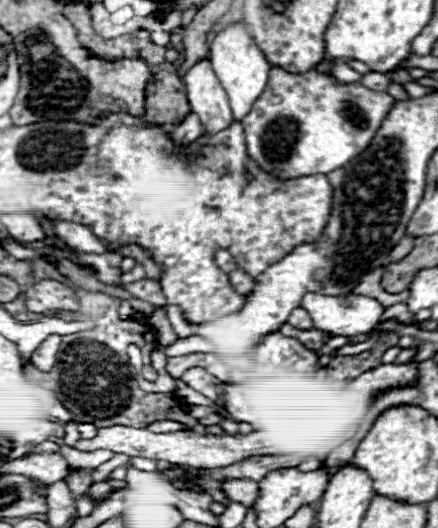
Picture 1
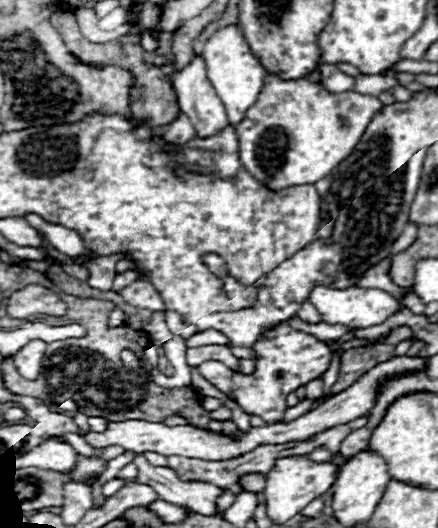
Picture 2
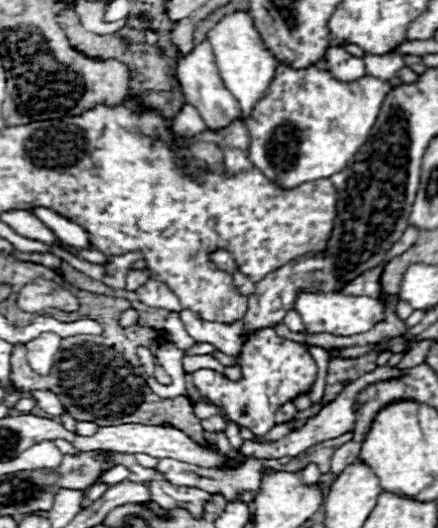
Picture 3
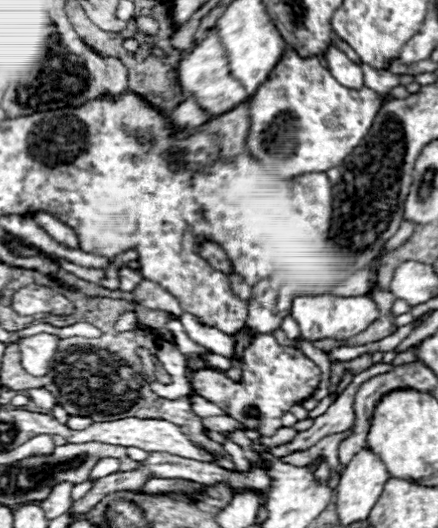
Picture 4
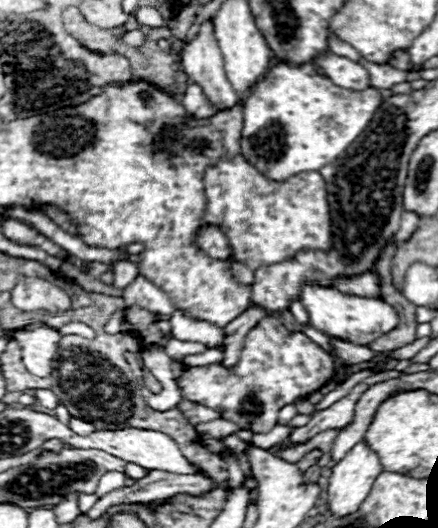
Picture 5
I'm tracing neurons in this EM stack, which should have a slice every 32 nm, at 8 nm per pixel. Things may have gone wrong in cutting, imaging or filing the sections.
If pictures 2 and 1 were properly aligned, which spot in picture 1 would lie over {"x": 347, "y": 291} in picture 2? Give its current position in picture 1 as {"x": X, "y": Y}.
{"x": 337, "y": 296}

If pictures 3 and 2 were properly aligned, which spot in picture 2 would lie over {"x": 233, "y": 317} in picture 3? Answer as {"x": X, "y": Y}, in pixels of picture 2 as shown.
{"x": 244, "y": 308}

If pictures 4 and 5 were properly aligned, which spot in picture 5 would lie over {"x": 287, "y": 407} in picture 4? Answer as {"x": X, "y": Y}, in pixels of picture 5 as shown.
{"x": 288, "y": 398}

